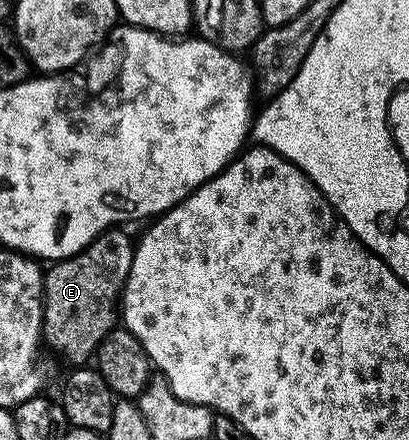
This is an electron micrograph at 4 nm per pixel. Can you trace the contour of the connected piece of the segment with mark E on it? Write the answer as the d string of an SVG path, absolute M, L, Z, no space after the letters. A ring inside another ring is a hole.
M113 228L104 231L95 242L92 242L82 252L78 252L69 258L61 258L47 267L44 276L44 332L42 342L58 353L64 354L68 362L72 364L84 364L95 355L100 341L108 335L118 322L118 303L122 297L124 281L128 278L130 264L132 263L132 251L134 238L127 234L127 229Z

